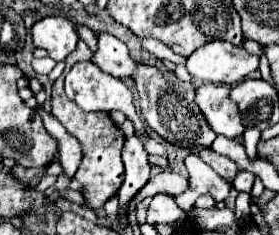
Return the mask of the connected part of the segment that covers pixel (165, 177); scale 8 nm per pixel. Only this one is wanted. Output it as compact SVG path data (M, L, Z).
M168 171L161 172L160 174L151 177L122 211L128 214L144 198L153 197L158 193L167 193L177 196L183 193L187 187L188 180L183 176Z

